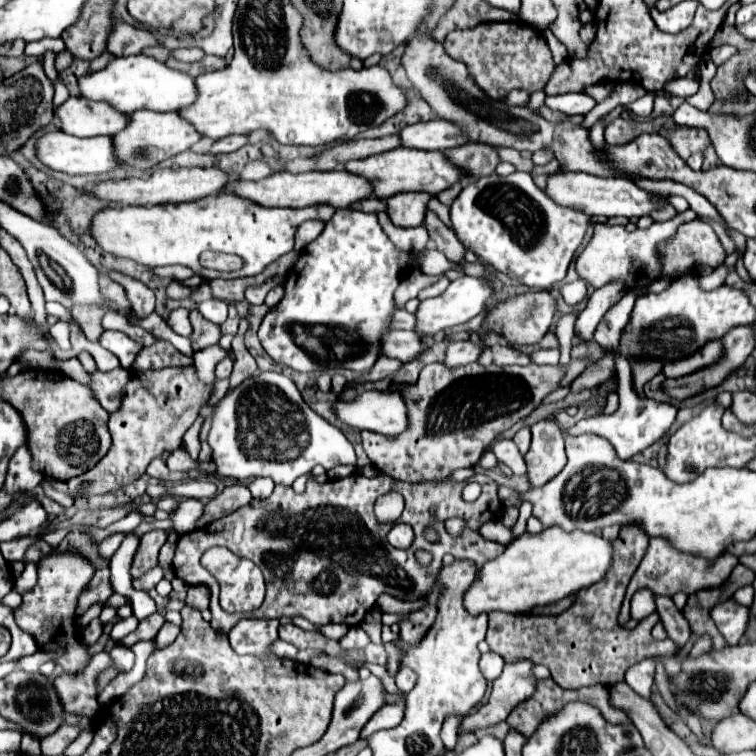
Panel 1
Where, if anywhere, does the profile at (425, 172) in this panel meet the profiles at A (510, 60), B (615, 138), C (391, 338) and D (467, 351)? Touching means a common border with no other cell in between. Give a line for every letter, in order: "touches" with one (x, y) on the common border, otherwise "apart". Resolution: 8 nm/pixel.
A: apart
B: apart
C: apart
D: apart

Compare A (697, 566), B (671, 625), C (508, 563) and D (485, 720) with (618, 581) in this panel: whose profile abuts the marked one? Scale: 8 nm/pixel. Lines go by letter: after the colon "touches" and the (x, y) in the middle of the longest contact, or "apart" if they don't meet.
A: touches (628, 583)
B: touches (674, 645)
C: touches (603, 575)
D: touches (520, 659)

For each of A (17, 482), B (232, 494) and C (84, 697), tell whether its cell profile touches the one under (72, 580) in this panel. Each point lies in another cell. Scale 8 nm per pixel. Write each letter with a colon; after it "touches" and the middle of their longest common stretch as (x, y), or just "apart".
A: apart
B: apart
C: touches (81, 671)

